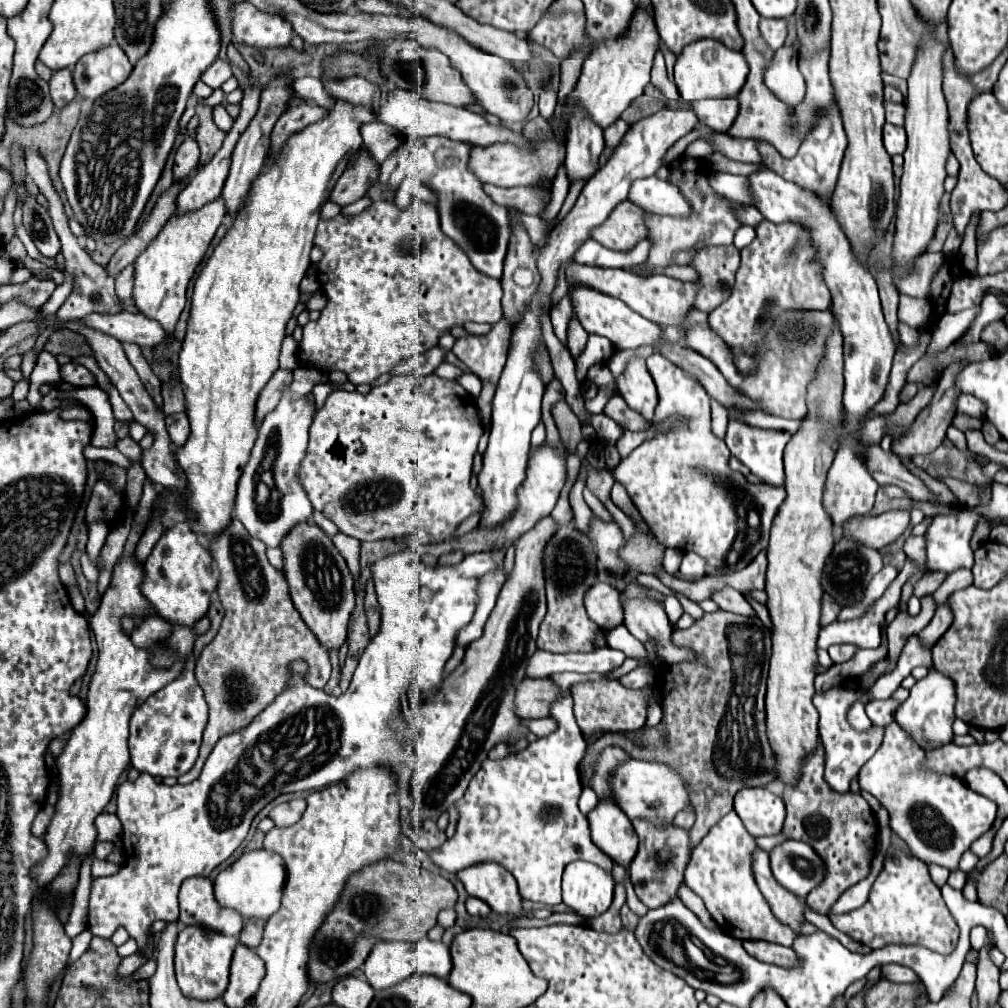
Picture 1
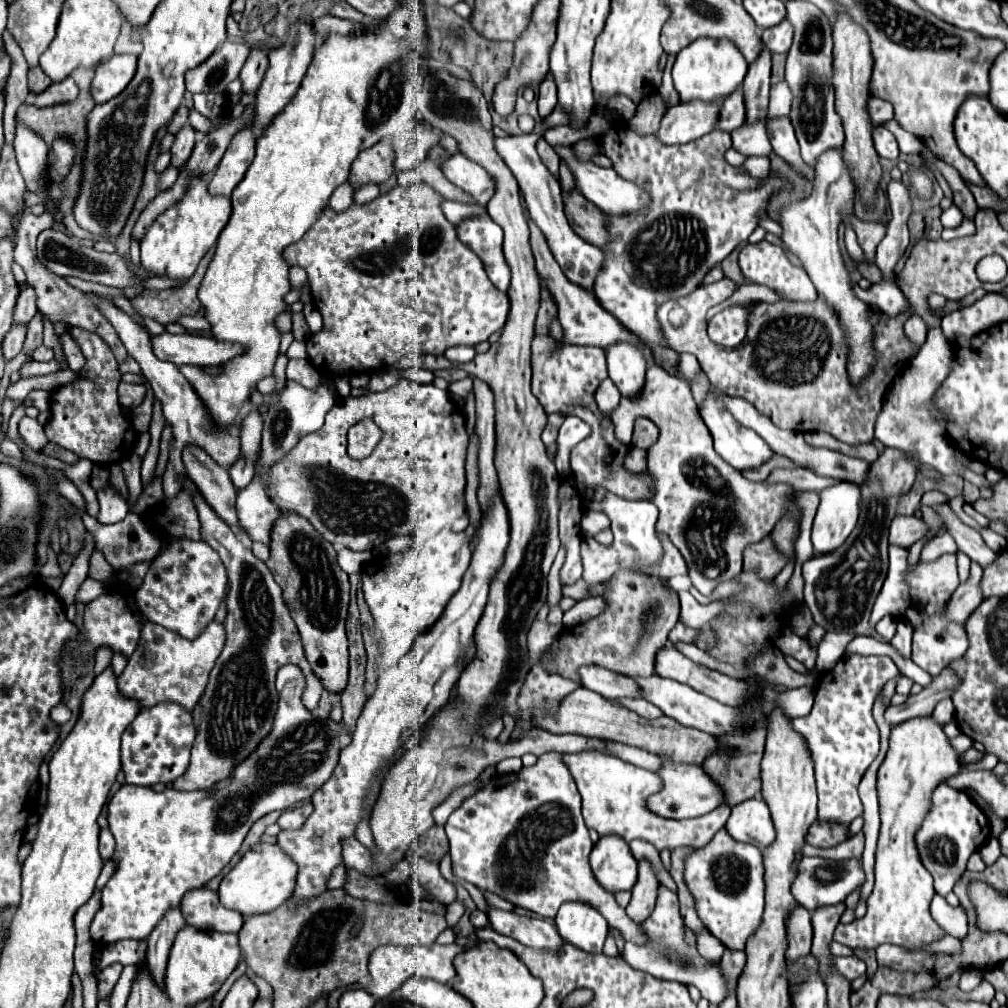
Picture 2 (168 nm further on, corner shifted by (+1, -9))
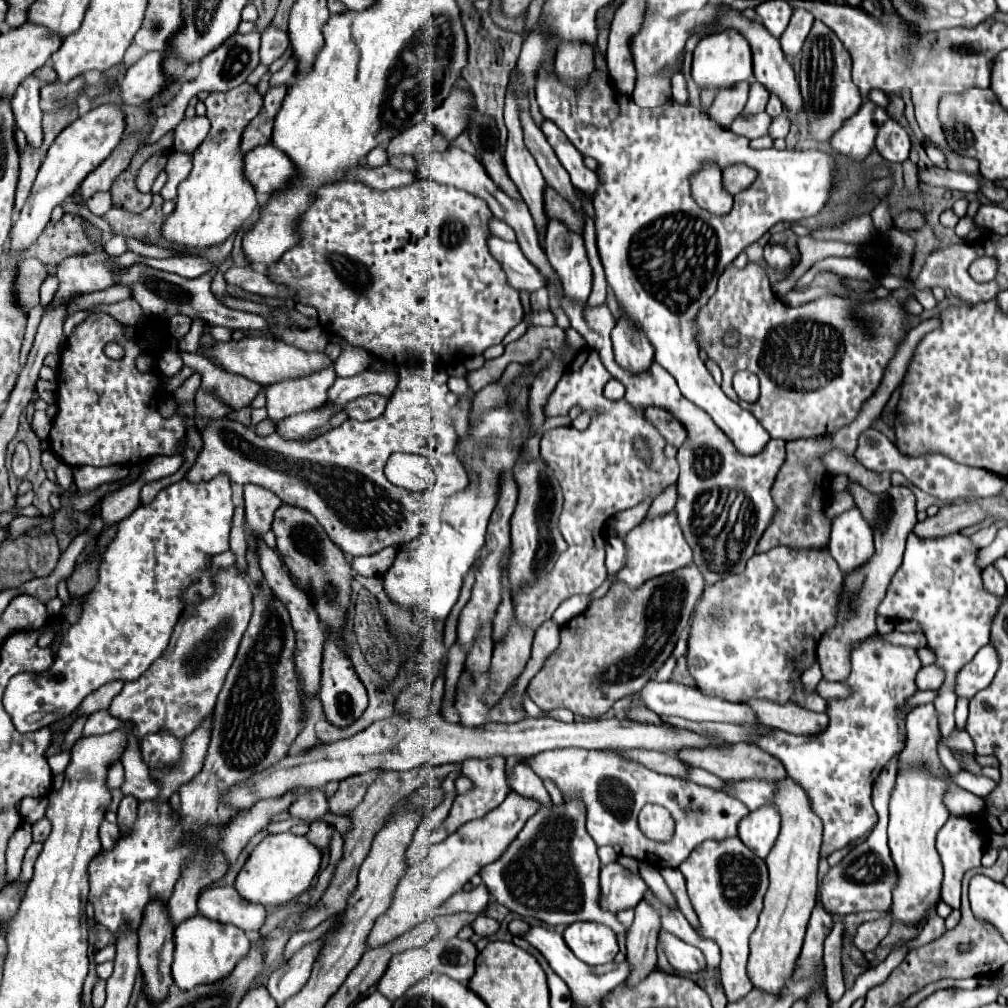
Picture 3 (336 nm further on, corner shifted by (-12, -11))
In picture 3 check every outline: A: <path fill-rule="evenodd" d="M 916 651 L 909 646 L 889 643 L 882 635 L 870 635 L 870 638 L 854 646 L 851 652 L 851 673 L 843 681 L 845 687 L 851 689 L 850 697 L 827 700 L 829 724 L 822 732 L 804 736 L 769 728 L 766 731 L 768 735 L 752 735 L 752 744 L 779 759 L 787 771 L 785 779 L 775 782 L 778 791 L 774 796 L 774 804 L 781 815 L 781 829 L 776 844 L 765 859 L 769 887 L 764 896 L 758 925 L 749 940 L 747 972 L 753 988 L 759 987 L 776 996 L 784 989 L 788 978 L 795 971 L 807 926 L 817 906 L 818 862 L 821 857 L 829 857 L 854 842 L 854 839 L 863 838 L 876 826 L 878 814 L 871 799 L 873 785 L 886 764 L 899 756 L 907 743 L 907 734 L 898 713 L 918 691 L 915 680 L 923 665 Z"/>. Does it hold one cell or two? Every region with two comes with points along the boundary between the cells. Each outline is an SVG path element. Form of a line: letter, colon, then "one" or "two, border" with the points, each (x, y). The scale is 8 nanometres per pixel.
A: two, border (787, 775), (803, 790), (810, 810), (821, 821), (820, 857)

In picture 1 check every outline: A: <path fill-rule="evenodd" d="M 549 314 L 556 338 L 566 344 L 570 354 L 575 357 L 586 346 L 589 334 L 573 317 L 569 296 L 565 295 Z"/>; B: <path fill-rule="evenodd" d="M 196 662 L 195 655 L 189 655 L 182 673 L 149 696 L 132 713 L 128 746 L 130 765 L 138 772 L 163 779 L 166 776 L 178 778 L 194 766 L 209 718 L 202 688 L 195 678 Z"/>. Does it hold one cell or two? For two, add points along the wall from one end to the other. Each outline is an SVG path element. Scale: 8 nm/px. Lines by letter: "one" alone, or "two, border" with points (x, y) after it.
A: two, border (572, 317), (566, 325), (566, 343)
B: one

